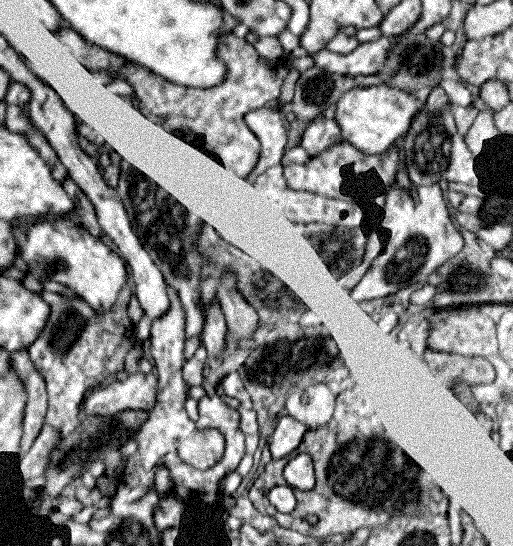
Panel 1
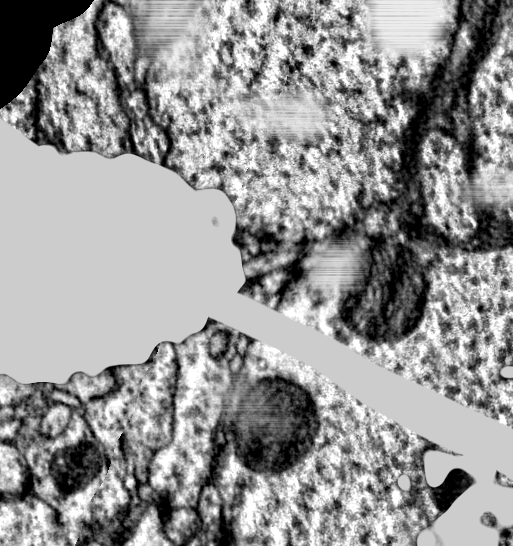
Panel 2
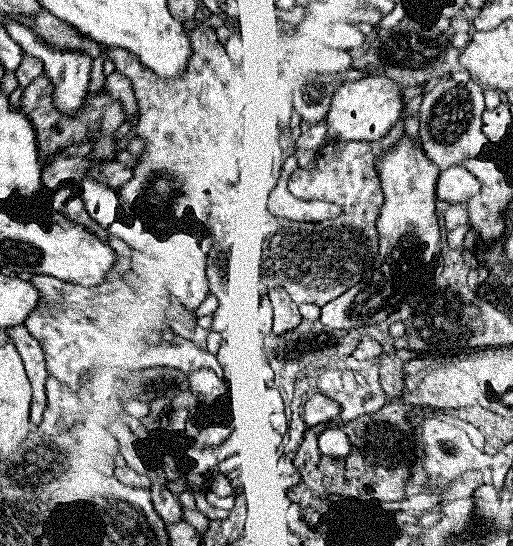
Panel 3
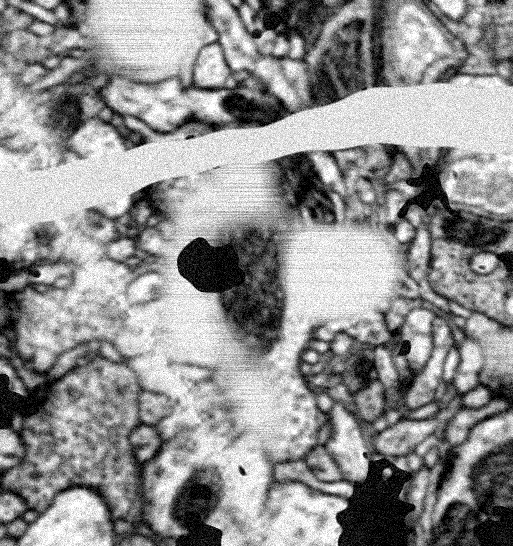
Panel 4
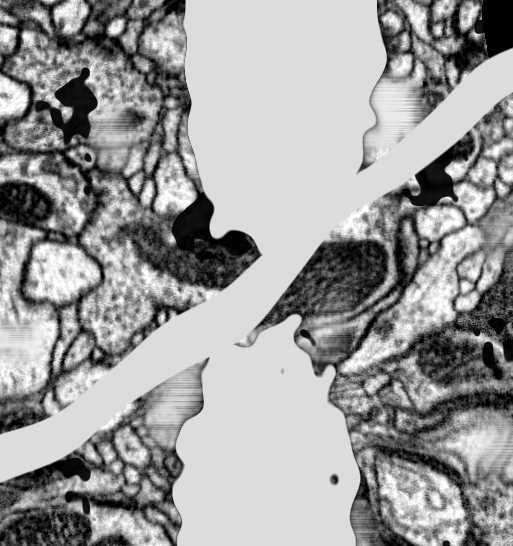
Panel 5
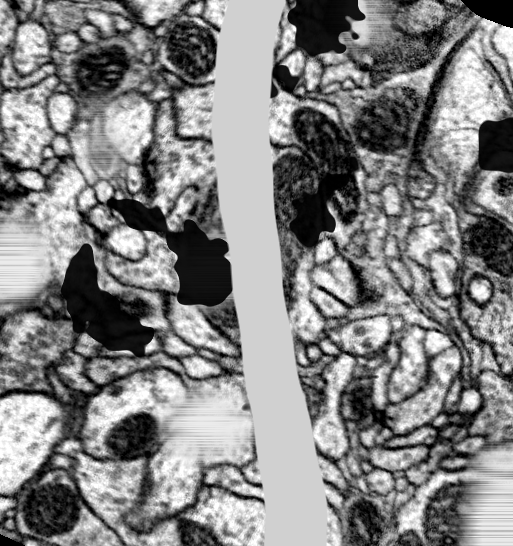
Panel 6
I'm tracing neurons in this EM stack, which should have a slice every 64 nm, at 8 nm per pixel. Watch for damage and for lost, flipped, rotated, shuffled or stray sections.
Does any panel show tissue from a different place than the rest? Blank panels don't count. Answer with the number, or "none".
2

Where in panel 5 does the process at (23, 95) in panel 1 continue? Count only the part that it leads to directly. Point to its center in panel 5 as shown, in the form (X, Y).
(5, 38)

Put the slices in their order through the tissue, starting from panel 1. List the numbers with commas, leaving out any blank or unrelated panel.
1, 3, 6, 4, 5

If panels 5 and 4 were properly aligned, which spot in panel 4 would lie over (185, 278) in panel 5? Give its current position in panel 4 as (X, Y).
(273, 342)

